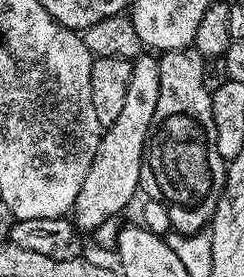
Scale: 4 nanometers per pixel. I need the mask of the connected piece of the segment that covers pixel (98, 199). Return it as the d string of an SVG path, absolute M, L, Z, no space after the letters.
M141 55L132 64L130 83L119 119L102 132L95 159L91 159L91 168L87 171L87 179L83 179L79 195L75 195L71 220L78 230L94 231L107 223L111 216L124 214L133 196L139 193L145 140L151 119L155 119L155 103L159 103L159 60L153 55Z

